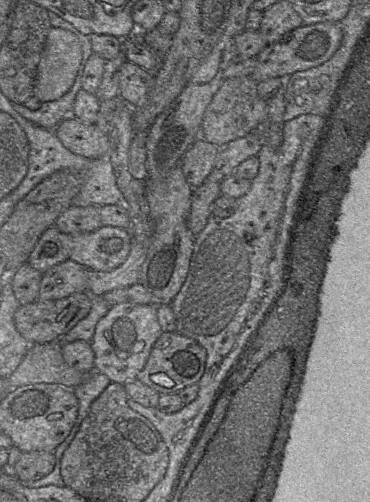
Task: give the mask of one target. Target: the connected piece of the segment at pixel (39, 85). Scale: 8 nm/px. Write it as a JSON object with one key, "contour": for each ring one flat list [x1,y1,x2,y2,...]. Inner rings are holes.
{"contour":[[52,26,38,65,34,96,42,102,61,98,73,86,82,61,83,50,77,35]]}

